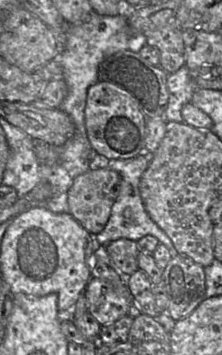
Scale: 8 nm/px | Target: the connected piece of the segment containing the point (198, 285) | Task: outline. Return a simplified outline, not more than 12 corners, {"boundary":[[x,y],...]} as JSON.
{"boundary":[[185,255],[163,270],[167,314],[178,321],[206,299],[204,267]]}

